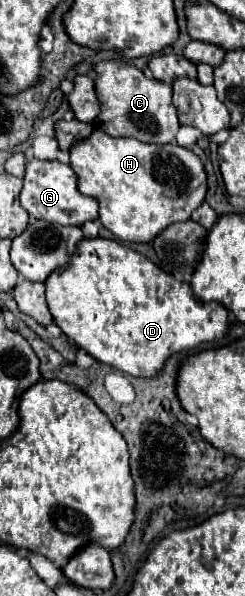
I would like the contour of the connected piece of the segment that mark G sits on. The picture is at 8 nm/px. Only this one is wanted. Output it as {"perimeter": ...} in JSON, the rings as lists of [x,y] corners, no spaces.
{"perimeter":[[[32,159],[26,163],[24,187],[20,193],[20,203],[32,219],[44,219],[56,225],[84,225],[86,221],[98,219],[98,201],[94,197],[82,195],[78,189],[78,175],[70,165],[60,161],[38,161]]]}

